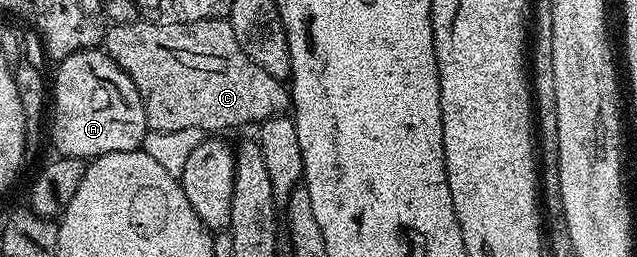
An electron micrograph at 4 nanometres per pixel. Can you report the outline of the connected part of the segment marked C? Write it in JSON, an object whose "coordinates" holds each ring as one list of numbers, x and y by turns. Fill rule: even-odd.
{"coordinates":[[225,17,194,23,113,23,105,32,103,50,135,81,150,131,203,129,206,133,225,133,221,131,244,123,260,125,271,117,286,114,291,107,290,88,247,57]]}

